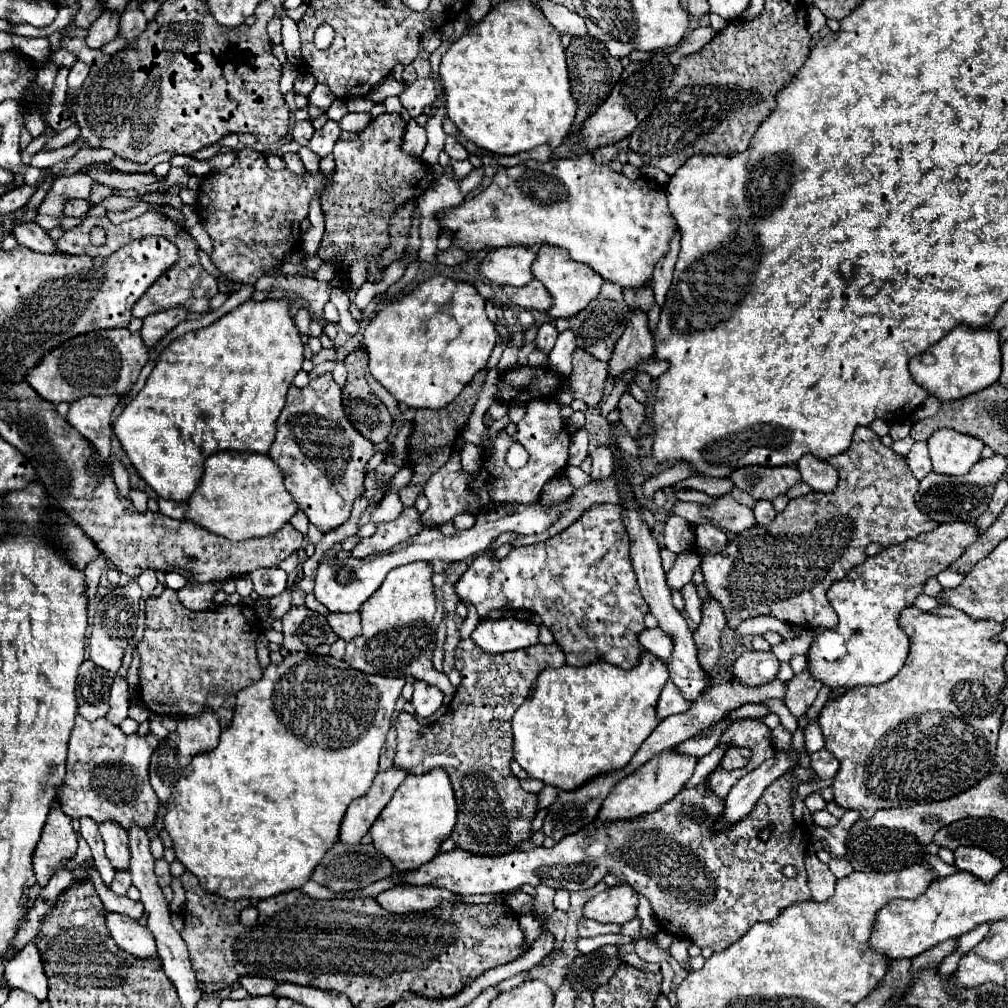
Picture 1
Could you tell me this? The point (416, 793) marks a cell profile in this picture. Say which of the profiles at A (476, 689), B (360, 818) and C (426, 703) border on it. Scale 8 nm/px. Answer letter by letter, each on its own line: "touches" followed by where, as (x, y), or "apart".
A: touches (452, 789)
B: touches (387, 803)
C: apart

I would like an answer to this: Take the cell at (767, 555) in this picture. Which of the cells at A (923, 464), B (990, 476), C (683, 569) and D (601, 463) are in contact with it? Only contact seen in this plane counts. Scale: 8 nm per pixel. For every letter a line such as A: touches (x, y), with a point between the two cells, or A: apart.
A: touches (910, 470)
B: touches (920, 508)
C: touches (700, 559)
D: apart

